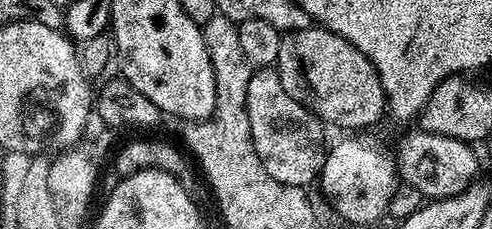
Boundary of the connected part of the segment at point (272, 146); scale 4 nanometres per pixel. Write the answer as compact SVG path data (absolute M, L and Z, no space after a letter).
M258 69L251 74L246 108L248 129L252 129L252 145L264 169L284 185L309 188L310 182L321 176L328 150L322 120L300 105L300 101L280 85L280 77L274 69Z

